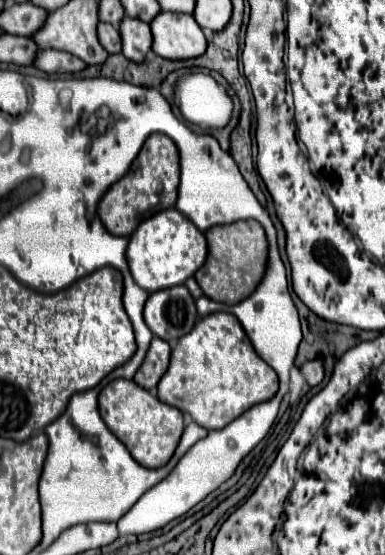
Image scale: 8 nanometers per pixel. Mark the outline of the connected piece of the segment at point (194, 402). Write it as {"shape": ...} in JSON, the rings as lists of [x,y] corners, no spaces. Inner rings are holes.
{"shape":[[[212,313],[172,349],[170,367],[158,383],[158,399],[190,413],[204,429],[224,429],[256,403],[270,401],[278,391],[278,375],[254,351],[240,321],[230,313]]]}

